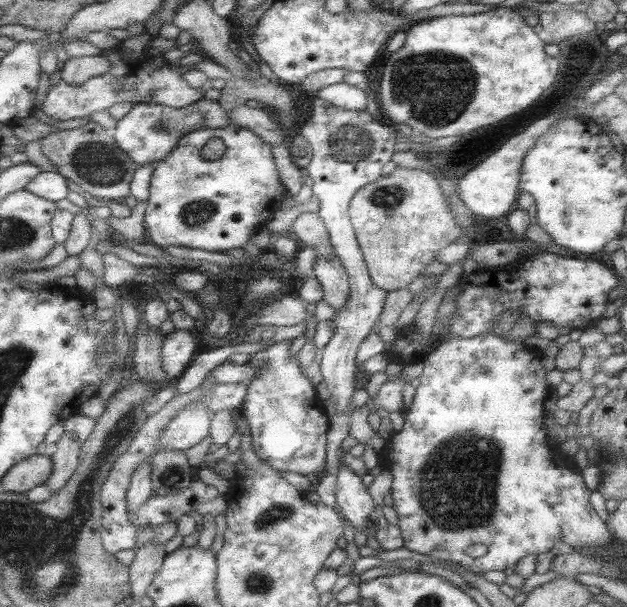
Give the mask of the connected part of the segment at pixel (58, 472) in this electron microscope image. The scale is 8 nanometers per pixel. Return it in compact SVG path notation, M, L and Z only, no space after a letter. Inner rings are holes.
M65 432L49 450L53 470L44 484L51 491L56 492L63 488L69 477L76 471L81 453L81 444L71 432Z

